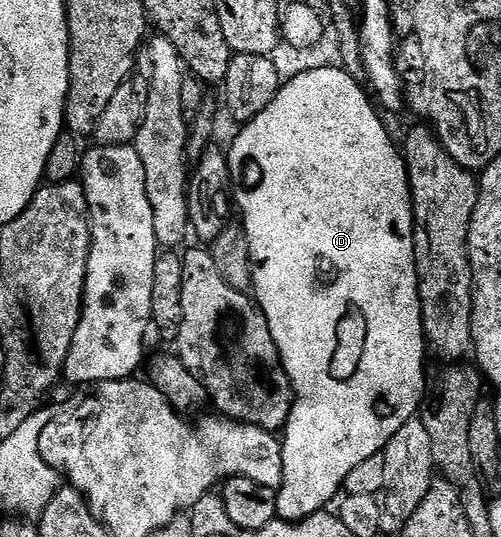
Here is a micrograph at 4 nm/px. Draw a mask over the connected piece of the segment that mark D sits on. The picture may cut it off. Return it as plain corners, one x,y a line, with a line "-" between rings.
342,66
335,67
315,67
312,71
303,71
300,75
295,75
291,80
284,82
280,86
277,97
273,97
273,101
269,101
269,105
261,113
257,113
257,117
253,117
248,123
242,124
239,136
233,141
231,147
227,151
227,160
231,162
232,168
239,169
239,166
248,159
249,162
255,163
255,167
263,176
259,179
259,184
252,191
244,193
240,199
237,199
237,211
243,214
241,225
247,231
247,240
249,241
249,249
251,250
251,268
253,269
253,295
257,300
259,308
263,311
265,321
269,321
269,333
273,333
273,341
279,350
279,359
283,363
283,371
287,375
288,381
291,383
291,393
293,402
291,404
291,416
287,418
287,425
281,435
283,445
283,483
279,486
275,497
275,513
280,520
283,521
298,521
308,519
311,515
316,515
319,511
324,510
328,506
327,502
338,496
343,491
343,482
346,477
361,465
369,457
382,452
386,447
387,442
397,433
397,429
401,429
401,425
405,425
409,420
416,418
417,412
423,405
423,394
427,392
427,377
428,372
423,371
423,362
426,361
427,355
429,359
429,348
423,333
423,318
421,317
421,301
419,300
419,278
415,272
415,214
411,212
411,186
407,180
407,165
403,161
400,148
397,143
391,140
391,135
387,132
385,124
379,120
380,112
377,110
376,104
373,102
372,96
365,90
364,84
360,82
356,76
351,75
348,71
344,71

